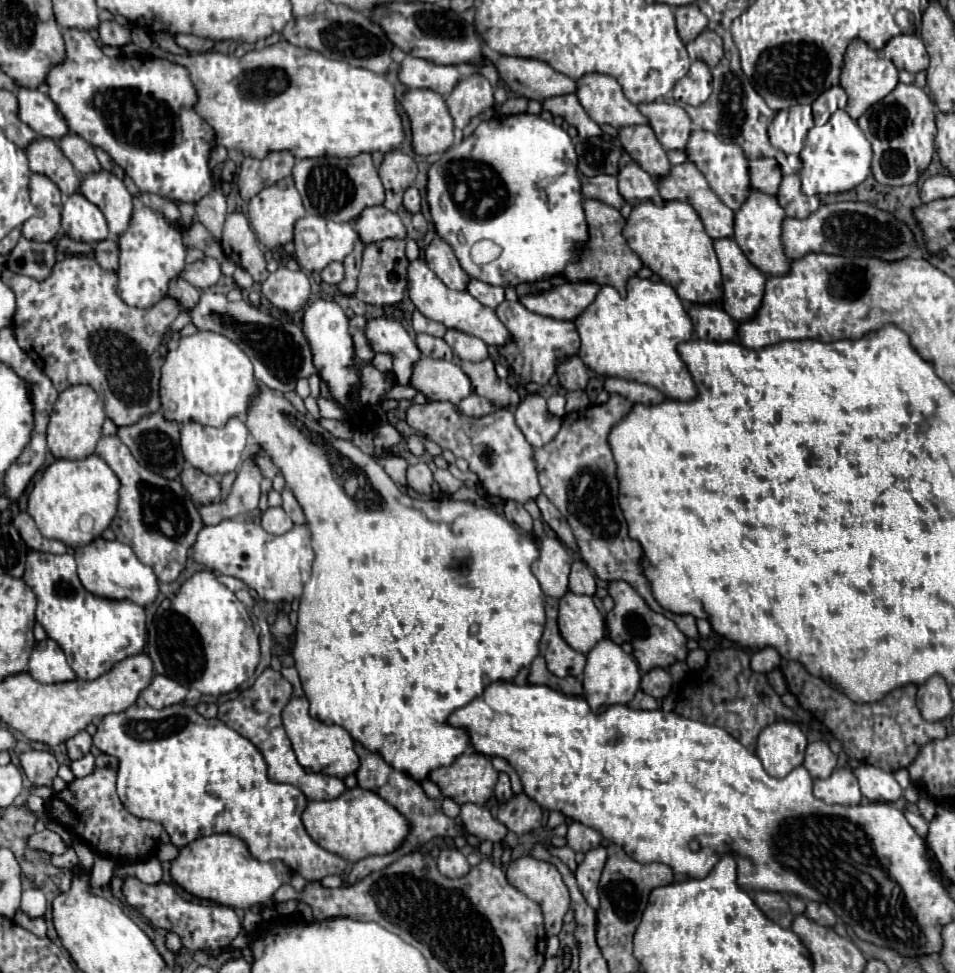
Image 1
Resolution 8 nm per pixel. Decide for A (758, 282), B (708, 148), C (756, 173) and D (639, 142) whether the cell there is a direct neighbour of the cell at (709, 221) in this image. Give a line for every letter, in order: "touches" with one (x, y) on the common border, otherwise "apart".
A: touches (722, 238)
B: touches (709, 186)
C: apart
D: touches (667, 175)

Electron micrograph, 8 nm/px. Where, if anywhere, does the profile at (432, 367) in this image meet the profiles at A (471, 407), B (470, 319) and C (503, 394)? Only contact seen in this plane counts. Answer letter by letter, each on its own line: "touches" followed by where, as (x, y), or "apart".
A: touches (464, 398)
B: apart
C: touches (465, 374)

